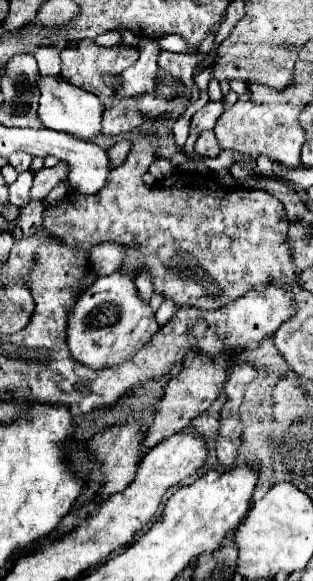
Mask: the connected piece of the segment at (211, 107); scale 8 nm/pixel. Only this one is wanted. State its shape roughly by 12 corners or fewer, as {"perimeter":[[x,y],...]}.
{"perimeter":[[222,101],[206,103],[194,113],[186,155],[194,153],[194,143],[204,129],[214,129],[224,113]]}

